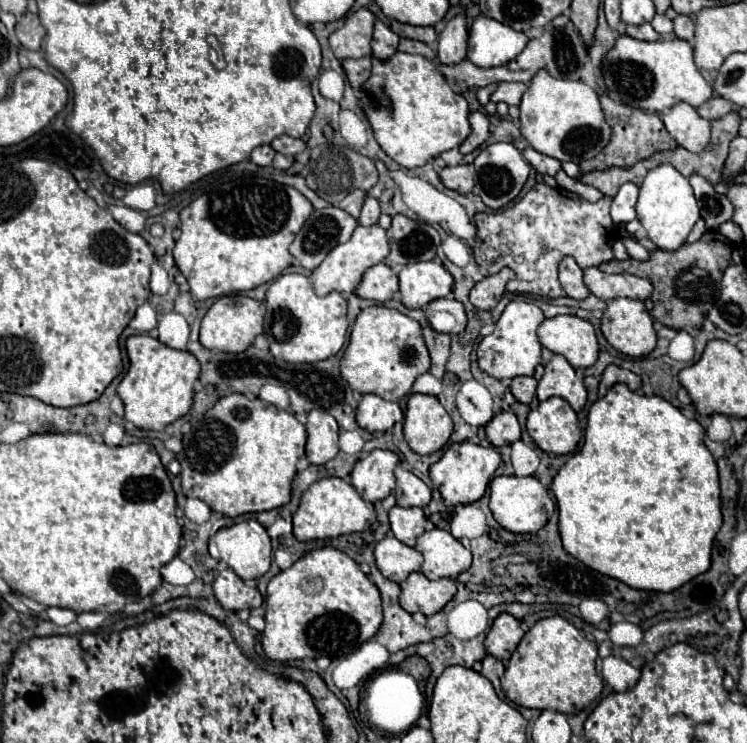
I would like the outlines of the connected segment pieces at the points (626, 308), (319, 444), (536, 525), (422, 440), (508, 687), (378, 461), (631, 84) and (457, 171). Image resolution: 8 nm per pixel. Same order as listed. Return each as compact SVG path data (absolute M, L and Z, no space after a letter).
M612 299L604 309L600 329L606 341L628 357L646 357L656 347L652 317L636 299Z
M310 411L306 431L306 457L312 465L324 465L326 461L336 457L336 453L339 452L339 426L330 413Z
M502 475L502 477L494 477L490 483L490 511L506 531L536 533L548 523L554 509L556 509L556 503L552 501L548 489L536 477Z
M412 393L406 405L404 439L418 455L430 455L446 445L452 435L452 419L432 395Z
M560 615L540 619L518 643L518 649L508 661L508 667L502 677L502 693L516 705L528 707L528 709L550 709L560 711L564 715L576 713L584 707L588 707L600 693L602 693L602 679L596 673L596 659L598 659L598 647L594 641L586 639L586 635L576 629L572 623L562 619Z
M374 449L366 457L362 457L352 469L352 485L364 497L364 501L376 503L388 497L394 487L394 467L398 465L398 455L386 449Z
M620 35L602 61L602 73L610 97L648 113L660 113L682 101L692 107L700 107L712 97L712 87L696 69L692 53L692 45L678 37L648 43Z
M456 165L456 167L444 167L440 171L440 181L446 189L458 191L462 195L470 193L476 185L476 177L470 165Z

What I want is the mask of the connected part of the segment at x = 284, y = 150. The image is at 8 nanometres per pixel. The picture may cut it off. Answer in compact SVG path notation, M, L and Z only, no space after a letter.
M282 135L282 137L276 137L272 143L272 149L282 153L282 155L298 155L306 149L306 143L302 139L294 139L294 137L288 137L288 135Z

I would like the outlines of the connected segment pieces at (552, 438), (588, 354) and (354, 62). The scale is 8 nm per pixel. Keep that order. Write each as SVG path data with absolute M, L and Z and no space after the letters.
M550 397L530 411L526 429L544 453L554 455L574 453L582 437L574 409L560 397Z
M556 315L544 319L538 327L542 347L560 353L574 369L584 369L598 359L598 341L594 327L574 315Z
M370 57L344 59L344 61L342 61L342 69L346 71L346 77L348 77L352 89L360 89L360 85L370 77L372 61L370 61Z

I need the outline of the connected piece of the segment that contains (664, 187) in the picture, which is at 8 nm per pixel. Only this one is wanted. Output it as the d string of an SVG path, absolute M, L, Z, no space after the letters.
M658 165L646 175L644 183L640 185L636 213L648 233L648 239L666 251L676 251L686 241L694 223L700 219L700 209L688 179L672 165Z

